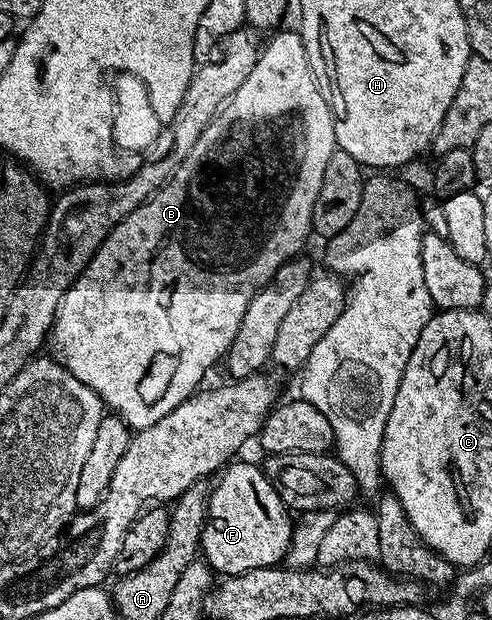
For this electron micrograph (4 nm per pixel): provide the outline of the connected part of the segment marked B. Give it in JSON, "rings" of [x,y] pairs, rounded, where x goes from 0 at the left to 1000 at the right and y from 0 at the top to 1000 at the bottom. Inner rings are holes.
{"rings":[[[563,50],[547,63],[555,65],[530,76],[524,100],[516,113],[508,113],[500,132],[492,132],[492,139],[476,145],[447,182],[423,198],[402,229],[394,229],[394,242],[378,248],[356,281],[295,329],[280,332],[280,339],[272,339],[254,355],[240,358],[240,365],[232,365],[207,397],[187,411],[185,423],[165,435],[163,447],[134,468],[114,502],[114,518],[106,523],[102,537],[102,561],[106,555],[108,565],[114,566],[108,568],[112,579],[175,623],[183,623],[183,629],[197,632],[230,666],[250,673],[262,692],[283,694],[313,687],[321,674],[337,674],[337,668],[346,668],[354,655],[378,648],[378,642],[386,642],[390,634],[417,618],[415,605],[463,573],[463,561],[476,552],[492,510],[520,471],[543,458],[565,429],[573,429],[608,408],[602,405],[624,390],[634,374],[634,340],[646,319],[646,306],[654,306],[654,281],[663,281],[663,261],[671,261],[671,248],[685,244],[679,197],[661,150],[646,134],[646,126],[634,118],[622,74],[608,50],[577,50]]]}

